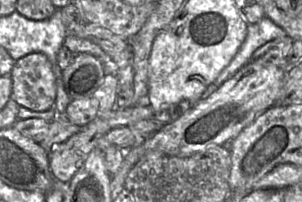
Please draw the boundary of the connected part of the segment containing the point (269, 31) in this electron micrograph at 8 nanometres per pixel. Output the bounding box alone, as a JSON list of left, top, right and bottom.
[203,16,286,98]

